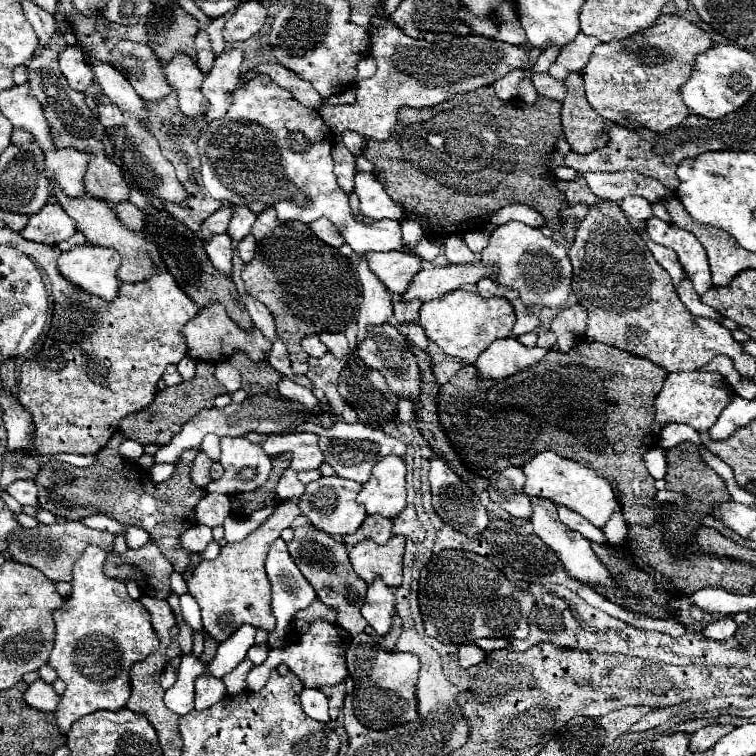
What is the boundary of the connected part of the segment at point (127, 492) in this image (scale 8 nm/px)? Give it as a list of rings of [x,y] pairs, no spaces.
[[[117,430],[107,446],[97,452],[95,464],[87,468],[75,468],[61,460],[45,462],[35,478],[35,484],[39,488],[39,508],[67,520],[81,520],[87,514],[103,512],[123,526],[139,526],[153,538],[153,542],[169,558],[173,568],[177,572],[185,572],[189,550],[183,550],[179,546],[179,538],[187,528],[197,524],[195,506],[207,494],[205,490],[197,488],[189,476],[197,450],[189,450],[183,454],[169,480],[153,484],[145,468],[119,456],[117,448],[123,440],[125,436]]]

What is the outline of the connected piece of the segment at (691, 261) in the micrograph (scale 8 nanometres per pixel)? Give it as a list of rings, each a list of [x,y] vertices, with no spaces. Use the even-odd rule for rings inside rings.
[[[649,218],[645,222],[645,232],[649,234],[649,238],[661,246],[669,246],[671,250],[677,252],[677,258],[687,274],[687,278],[691,280],[693,288],[697,294],[705,294],[713,282],[711,282],[711,276],[709,274],[709,268],[707,268],[707,256],[705,256],[705,250],[703,246],[699,244],[699,240],[679,228],[679,226],[673,226],[673,224],[667,224],[659,218]]]

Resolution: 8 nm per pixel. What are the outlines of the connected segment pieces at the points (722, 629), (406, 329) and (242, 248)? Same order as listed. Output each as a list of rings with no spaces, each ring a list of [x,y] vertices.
[[[727,616],[727,618],[719,618],[717,622],[709,624],[709,626],[703,630],[703,636],[709,638],[709,640],[719,640],[719,642],[723,642],[723,640],[729,640],[729,638],[735,634],[735,630],[737,630],[737,624],[733,622],[731,616]]]
[[[407,324],[407,326],[401,326],[399,328],[403,332],[403,336],[413,342],[417,348],[421,350],[427,350],[427,336],[423,334],[423,328],[419,324]]]
[[[251,234],[247,238],[243,238],[243,242],[237,244],[237,252],[243,262],[251,262],[251,258],[255,254],[255,238]]]

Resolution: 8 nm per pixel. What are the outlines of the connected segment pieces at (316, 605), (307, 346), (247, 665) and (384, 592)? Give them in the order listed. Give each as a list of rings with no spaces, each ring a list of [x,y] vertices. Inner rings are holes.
[[[315,600],[315,602],[311,602],[311,606],[309,608],[303,608],[303,610],[299,610],[297,614],[295,614],[295,618],[301,618],[301,620],[307,620],[309,624],[311,622],[315,622],[315,620],[327,620],[327,622],[335,622],[335,610],[331,610],[331,608],[327,608],[327,606],[323,606],[323,602],[319,602],[319,600]]]
[[[307,336],[307,338],[303,338],[303,350],[309,354],[309,356],[313,356],[313,358],[321,358],[325,352],[327,352],[327,346],[319,340],[319,336]]]
[[[247,660],[247,662],[239,664],[233,672],[229,672],[229,674],[223,678],[229,694],[239,694],[239,692],[245,690],[245,678],[247,678],[247,674],[249,674],[251,668],[253,668],[253,664]]]
[[[377,578],[367,588],[367,596],[365,596],[361,614],[369,622],[369,626],[381,636],[387,634],[387,630],[391,628],[391,620],[395,614],[395,596],[381,578]]]

